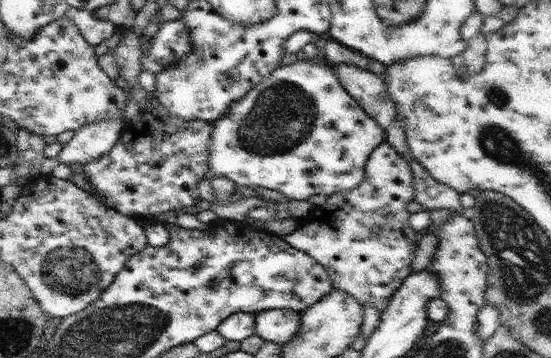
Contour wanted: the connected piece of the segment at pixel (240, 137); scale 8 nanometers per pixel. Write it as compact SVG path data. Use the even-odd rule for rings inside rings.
M302 56L291 65L280 66L271 73L266 80L261 81L253 87L239 102L236 102L225 113L224 116L213 123L211 155L209 155L209 170L212 175L223 174L239 187L265 187L265 189L275 189L290 200L309 200L312 195L333 196L338 192L349 192L364 180L364 173L369 155L375 148L379 148L385 142L385 132L383 132L373 119L349 96L349 93L341 86L337 78L336 71L325 65L317 65L311 60L306 60Z

